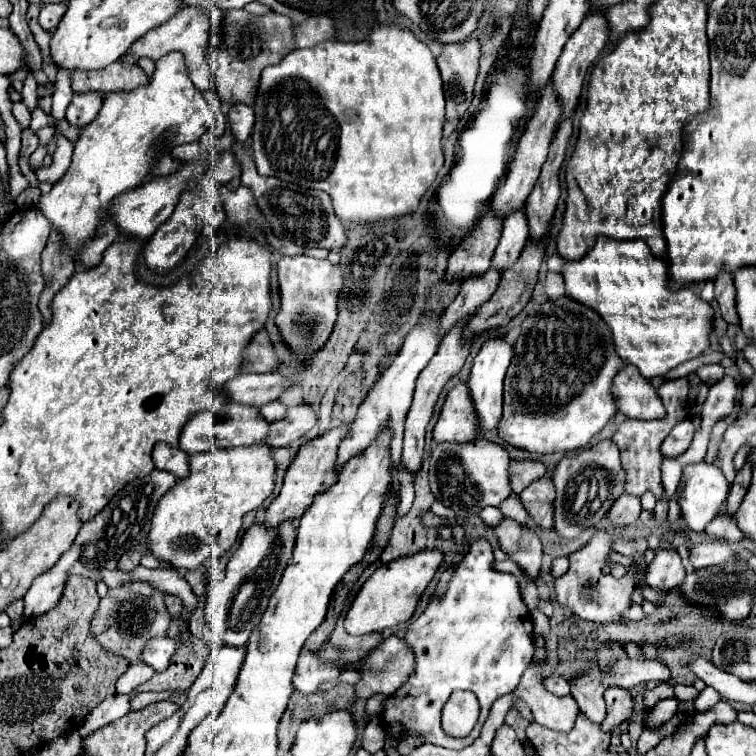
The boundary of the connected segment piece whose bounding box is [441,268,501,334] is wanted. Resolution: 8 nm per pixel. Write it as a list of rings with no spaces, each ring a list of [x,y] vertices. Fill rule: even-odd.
[[[489,268],[485,274],[467,276],[463,280],[461,292],[453,300],[453,304],[449,304],[449,308],[443,316],[441,334],[445,334],[457,320],[471,316],[481,304],[485,304],[485,300],[489,300],[489,296],[493,296],[493,292],[499,284],[499,278],[501,278],[501,272],[497,268]]]

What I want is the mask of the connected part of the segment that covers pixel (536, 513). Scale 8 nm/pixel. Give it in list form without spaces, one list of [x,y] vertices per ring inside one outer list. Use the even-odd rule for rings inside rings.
[[[551,472],[535,480],[529,488],[525,488],[519,498],[523,500],[529,516],[543,528],[553,526],[553,502],[555,502],[555,486]]]

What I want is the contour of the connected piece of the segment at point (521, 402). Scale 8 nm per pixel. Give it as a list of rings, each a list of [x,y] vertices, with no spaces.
[[[561,296],[531,310],[521,324],[521,336],[515,342],[515,356],[505,376],[505,402],[503,418],[497,426],[499,438],[511,446],[551,454],[579,450],[615,416],[617,400],[611,394],[613,378],[625,366],[625,360],[615,352],[611,328],[589,306]]]

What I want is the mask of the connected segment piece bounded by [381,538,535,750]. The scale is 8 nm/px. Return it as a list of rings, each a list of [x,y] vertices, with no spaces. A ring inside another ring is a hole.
[[[483,538],[475,540],[471,544],[469,552],[465,554],[465,558],[461,560],[461,564],[455,568],[453,578],[451,578],[449,588],[443,594],[443,598],[437,598],[435,594],[431,594],[431,600],[429,600],[429,606],[425,608],[425,612],[415,622],[409,624],[405,642],[415,650],[417,666],[415,666],[413,676],[405,682],[405,686],[401,686],[393,696],[389,696],[383,706],[381,720],[389,726],[389,734],[397,734],[403,730],[417,730],[425,736],[425,742],[429,742],[429,744],[437,744],[437,746],[453,748],[453,750],[467,748],[479,738],[481,726],[487,720],[491,704],[499,696],[513,692],[515,686],[519,684],[521,674],[525,672],[525,668],[529,666],[529,662],[533,660],[533,654],[535,654],[533,620],[531,620],[527,606],[523,604],[517,580],[507,572],[495,570],[493,560],[495,558],[493,558],[491,544]],[[455,690],[469,690],[469,692],[477,694],[479,704],[481,704],[479,722],[473,728],[473,732],[465,738],[447,736],[441,728],[441,708],[443,708],[445,700],[451,696],[451,692],[455,692]]]

